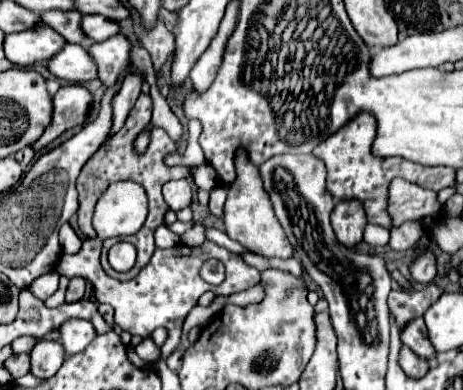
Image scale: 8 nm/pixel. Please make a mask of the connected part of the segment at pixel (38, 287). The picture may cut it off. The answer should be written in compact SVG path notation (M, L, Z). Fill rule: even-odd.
M53 270L49 274L43 274L41 278L37 278L29 290L39 298L39 300L47 300L51 294L55 294L55 290L59 288L59 274Z

